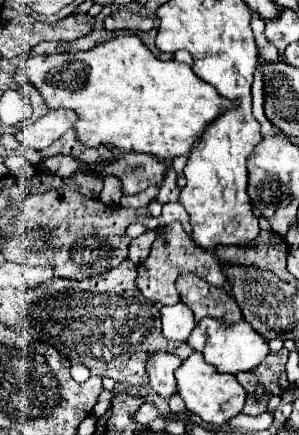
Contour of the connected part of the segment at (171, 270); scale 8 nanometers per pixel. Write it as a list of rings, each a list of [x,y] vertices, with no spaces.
[[[171,223],[171,225],[167,225],[167,233],[163,237],[155,239],[145,263],[139,265],[137,287],[149,301],[161,301],[163,305],[173,305],[179,301],[179,293],[175,289],[175,279],[189,271],[193,271],[197,277],[203,277],[209,285],[221,287],[225,283],[221,265],[215,259],[215,255],[211,251],[205,251],[199,245],[195,245],[181,225]]]

